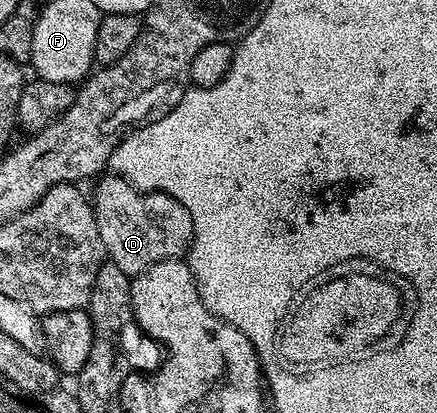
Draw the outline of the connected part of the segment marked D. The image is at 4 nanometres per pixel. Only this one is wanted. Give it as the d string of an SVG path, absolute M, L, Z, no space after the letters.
M109 173L105 177L91 202L108 262L119 265L123 273L132 277L164 259L176 259L188 252L193 222L184 205L164 191L138 191L120 175Z

